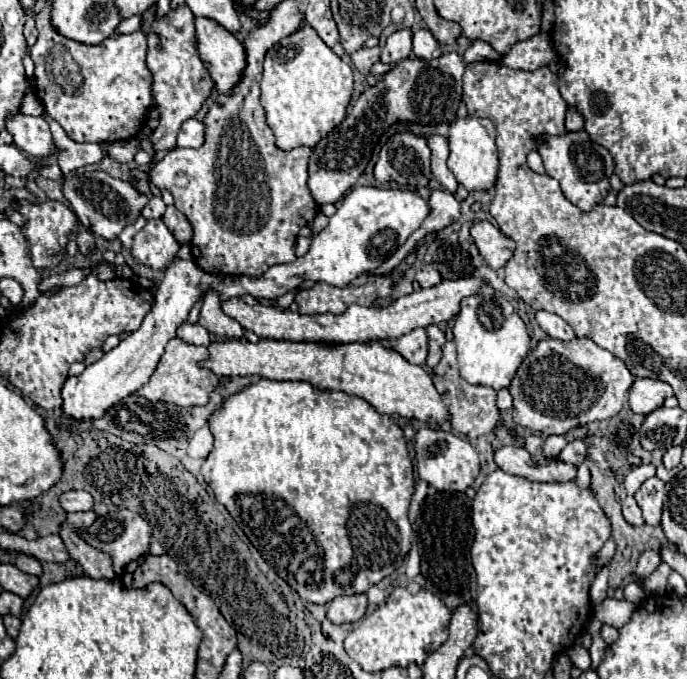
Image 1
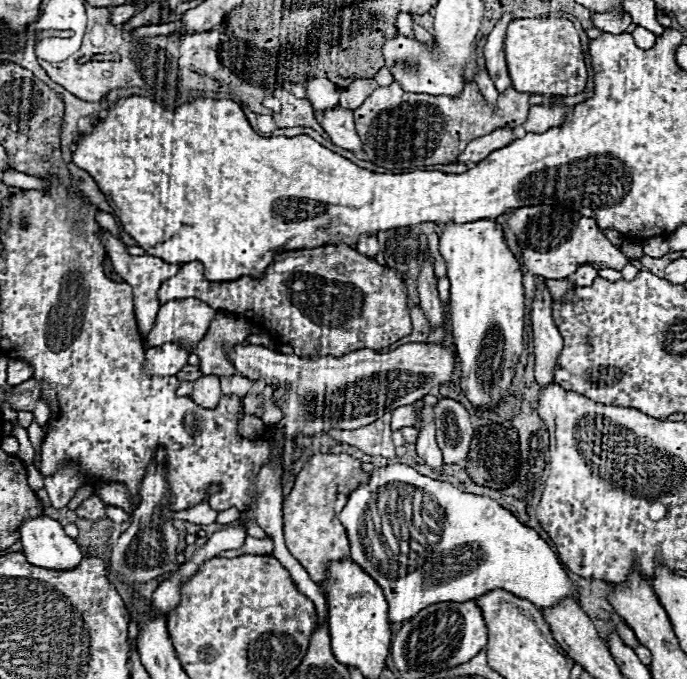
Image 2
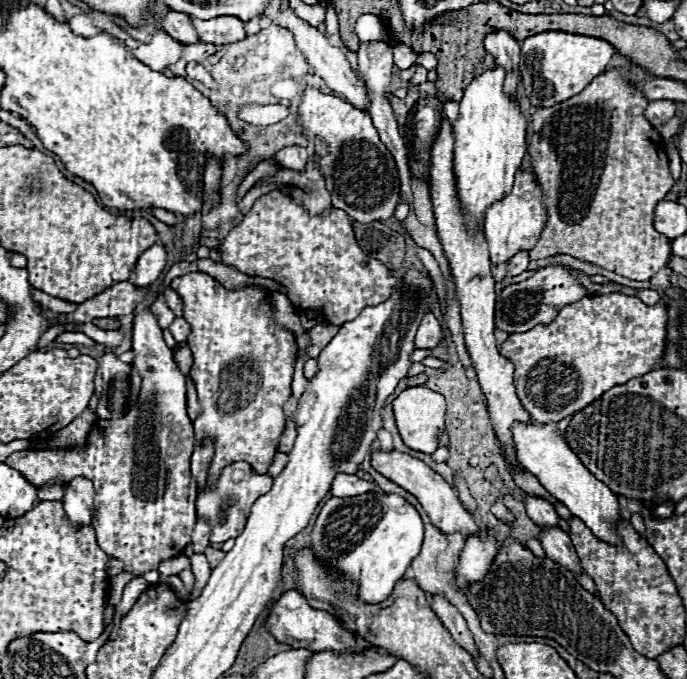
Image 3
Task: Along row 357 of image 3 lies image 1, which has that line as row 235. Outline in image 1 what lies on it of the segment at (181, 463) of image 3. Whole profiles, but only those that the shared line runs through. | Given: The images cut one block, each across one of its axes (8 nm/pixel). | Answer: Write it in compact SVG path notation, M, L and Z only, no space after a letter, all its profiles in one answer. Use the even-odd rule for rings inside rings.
M148 220L148 224L134 236L132 256L154 270L164 270L178 248L180 244L162 220Z

